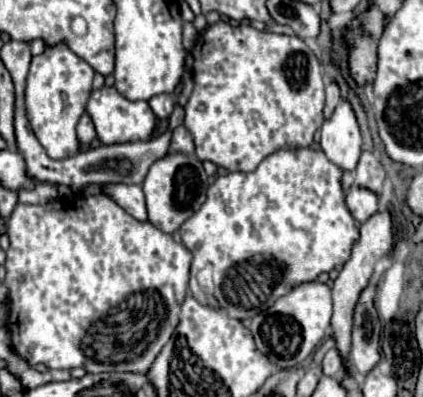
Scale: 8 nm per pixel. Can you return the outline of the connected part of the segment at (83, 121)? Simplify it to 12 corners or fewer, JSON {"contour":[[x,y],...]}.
{"contour":[[87,111],[77,125],[77,137],[81,145],[97,137],[93,121]]}

